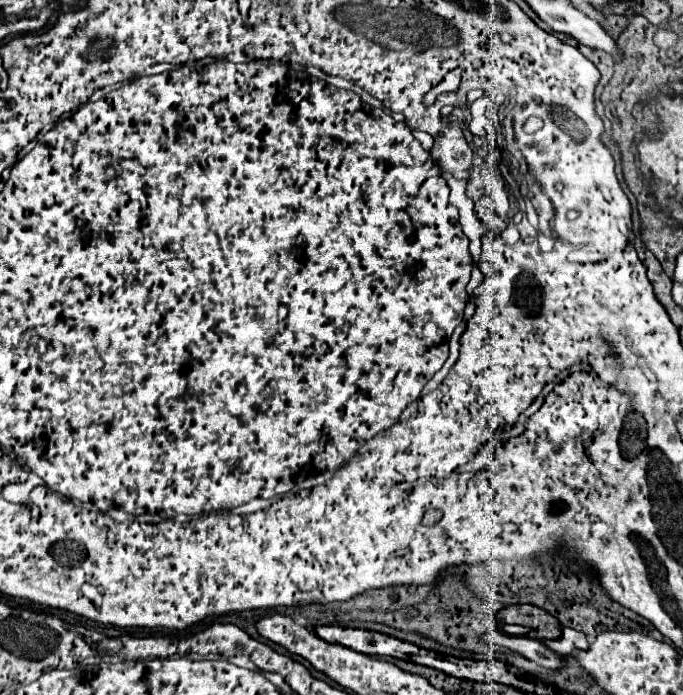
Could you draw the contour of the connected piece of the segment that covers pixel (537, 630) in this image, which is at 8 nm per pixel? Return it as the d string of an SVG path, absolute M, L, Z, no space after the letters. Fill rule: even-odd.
M532 604L506 606L496 614L496 618L498 616L504 622L524 624L526 628L530 628L530 632L526 636L530 636L534 640L552 640L552 638L560 636L560 622L546 610L532 606Z

